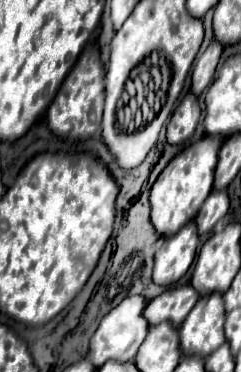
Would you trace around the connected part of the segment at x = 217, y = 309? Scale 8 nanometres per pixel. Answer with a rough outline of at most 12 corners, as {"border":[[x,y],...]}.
{"border":[[201,296],[179,326],[181,352],[225,342],[223,296]]}

